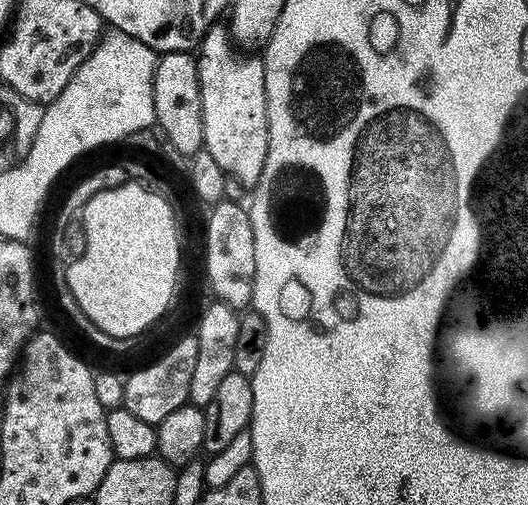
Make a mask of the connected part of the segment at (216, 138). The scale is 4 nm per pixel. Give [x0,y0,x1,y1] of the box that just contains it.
[196,25,268,185]

